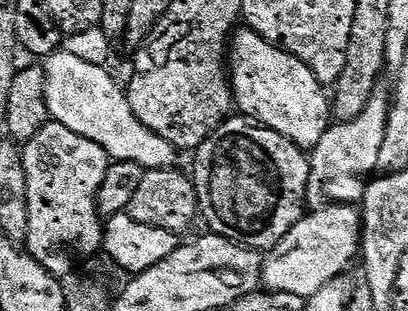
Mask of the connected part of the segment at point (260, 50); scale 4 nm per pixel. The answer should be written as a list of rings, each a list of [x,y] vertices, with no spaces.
[[[242,27],[228,45],[232,97],[243,114],[257,124],[284,135],[302,150],[313,150],[332,124],[332,101],[327,90],[296,55],[277,49],[256,31]]]

